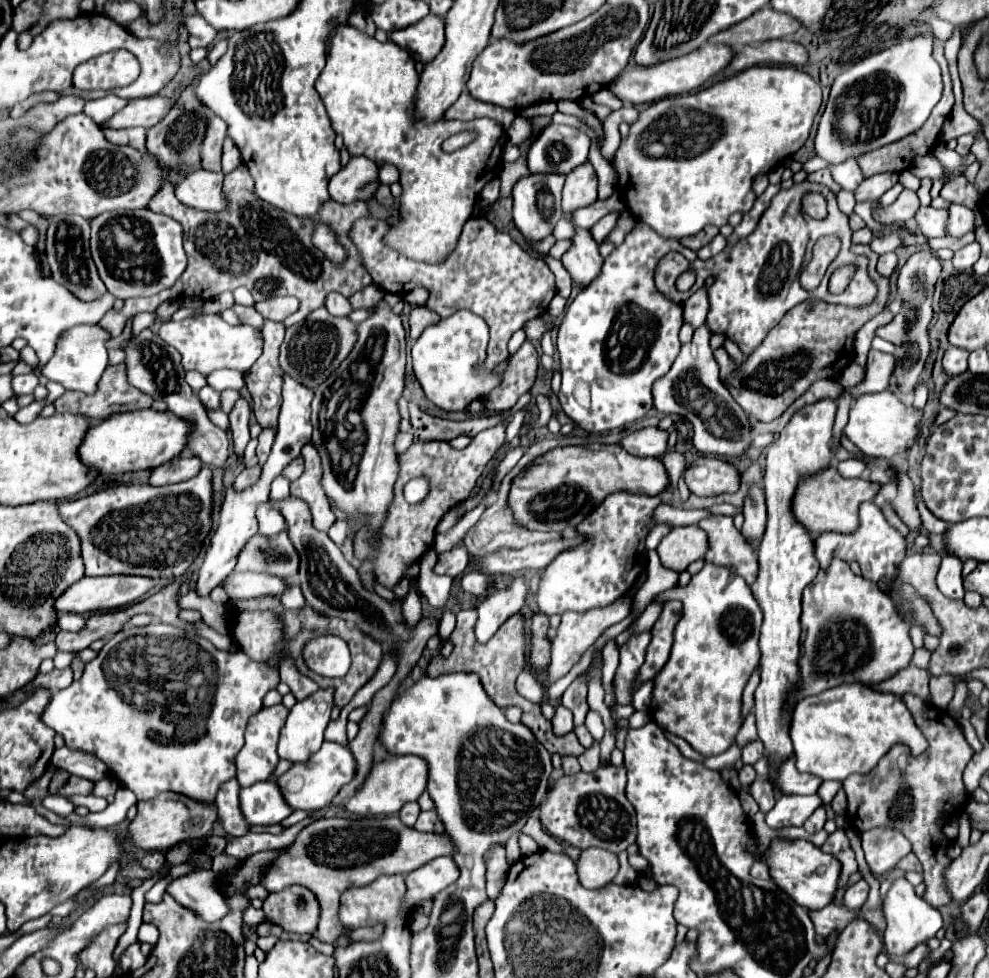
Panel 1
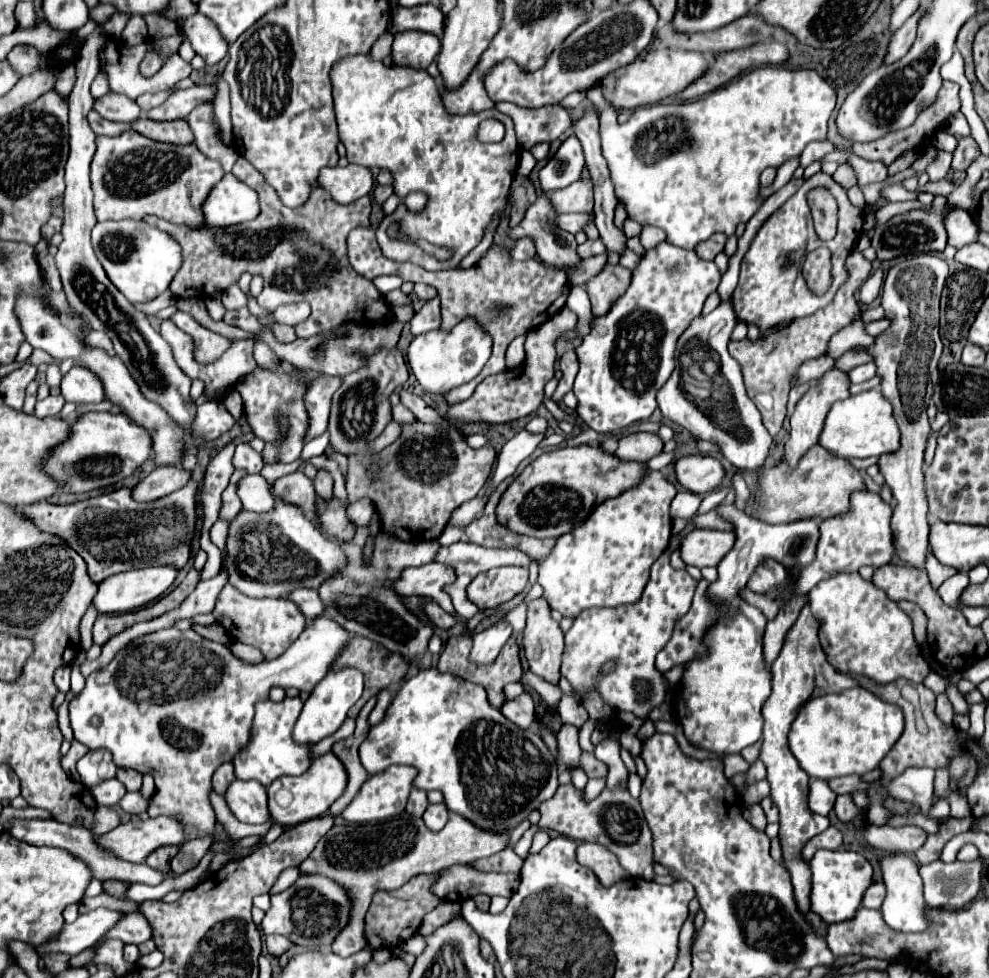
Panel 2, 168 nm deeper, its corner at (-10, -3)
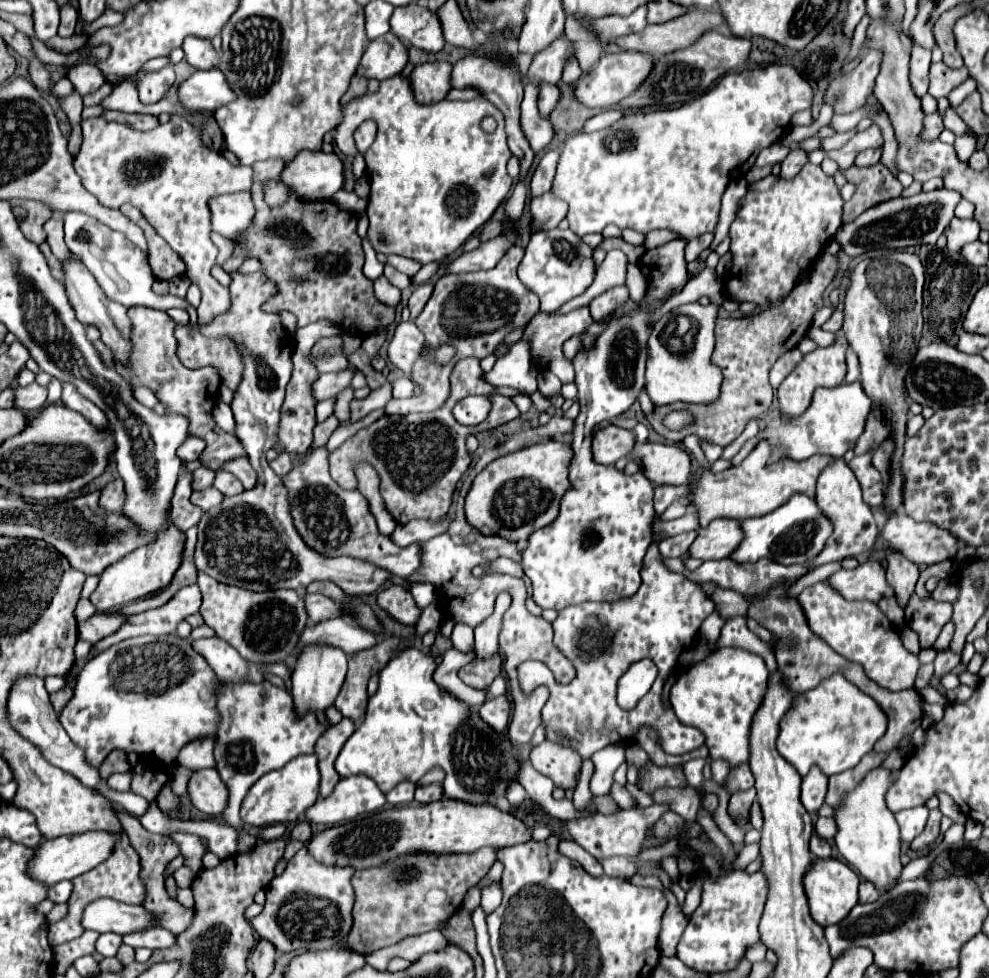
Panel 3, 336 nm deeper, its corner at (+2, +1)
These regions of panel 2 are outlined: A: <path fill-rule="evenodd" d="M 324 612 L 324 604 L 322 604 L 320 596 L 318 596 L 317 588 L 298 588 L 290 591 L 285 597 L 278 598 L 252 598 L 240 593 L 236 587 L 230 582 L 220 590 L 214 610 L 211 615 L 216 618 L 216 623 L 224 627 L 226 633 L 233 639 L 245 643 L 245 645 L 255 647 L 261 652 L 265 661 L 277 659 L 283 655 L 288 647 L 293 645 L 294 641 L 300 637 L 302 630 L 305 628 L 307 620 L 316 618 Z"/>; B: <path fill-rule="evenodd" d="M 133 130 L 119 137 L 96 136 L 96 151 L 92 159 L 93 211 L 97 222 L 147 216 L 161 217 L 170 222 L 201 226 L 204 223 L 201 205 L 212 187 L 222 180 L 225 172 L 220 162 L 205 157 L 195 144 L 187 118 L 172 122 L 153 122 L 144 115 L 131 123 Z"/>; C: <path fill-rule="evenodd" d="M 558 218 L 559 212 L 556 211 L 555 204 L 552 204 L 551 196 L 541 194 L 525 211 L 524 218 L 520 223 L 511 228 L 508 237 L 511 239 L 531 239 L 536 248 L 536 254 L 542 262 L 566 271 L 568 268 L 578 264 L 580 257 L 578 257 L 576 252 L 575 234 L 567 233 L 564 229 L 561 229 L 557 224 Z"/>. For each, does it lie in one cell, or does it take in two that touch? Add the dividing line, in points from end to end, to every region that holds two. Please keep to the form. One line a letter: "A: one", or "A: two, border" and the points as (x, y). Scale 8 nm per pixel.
A: two, border (284, 598), (289, 598), (307, 619)
B: two, border (133, 130), (135, 129), (147, 138), (159, 142), (194, 144)
C: one

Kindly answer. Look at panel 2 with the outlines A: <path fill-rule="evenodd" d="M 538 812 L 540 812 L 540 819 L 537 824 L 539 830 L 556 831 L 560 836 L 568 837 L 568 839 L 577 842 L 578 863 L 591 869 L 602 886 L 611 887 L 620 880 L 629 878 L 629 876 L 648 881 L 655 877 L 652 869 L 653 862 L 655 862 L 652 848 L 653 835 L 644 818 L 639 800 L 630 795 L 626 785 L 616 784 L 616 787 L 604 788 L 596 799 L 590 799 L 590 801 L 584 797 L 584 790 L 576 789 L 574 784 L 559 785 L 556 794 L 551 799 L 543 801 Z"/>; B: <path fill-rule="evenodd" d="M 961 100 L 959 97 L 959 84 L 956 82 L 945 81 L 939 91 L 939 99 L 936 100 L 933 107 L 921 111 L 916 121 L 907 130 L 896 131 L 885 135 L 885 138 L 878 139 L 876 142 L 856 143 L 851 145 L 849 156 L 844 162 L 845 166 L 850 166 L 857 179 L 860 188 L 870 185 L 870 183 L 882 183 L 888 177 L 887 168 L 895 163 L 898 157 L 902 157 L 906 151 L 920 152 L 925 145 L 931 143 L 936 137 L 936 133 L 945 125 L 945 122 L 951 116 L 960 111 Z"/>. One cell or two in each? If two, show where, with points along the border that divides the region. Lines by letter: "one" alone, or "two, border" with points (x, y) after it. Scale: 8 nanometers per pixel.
A: two, border (578, 843), (580, 841), (592, 841), (603, 844), (617, 857), (619, 864), (629, 875)
B: two, border (850, 151), (853, 151), (862, 158), (879, 161), (886, 168)

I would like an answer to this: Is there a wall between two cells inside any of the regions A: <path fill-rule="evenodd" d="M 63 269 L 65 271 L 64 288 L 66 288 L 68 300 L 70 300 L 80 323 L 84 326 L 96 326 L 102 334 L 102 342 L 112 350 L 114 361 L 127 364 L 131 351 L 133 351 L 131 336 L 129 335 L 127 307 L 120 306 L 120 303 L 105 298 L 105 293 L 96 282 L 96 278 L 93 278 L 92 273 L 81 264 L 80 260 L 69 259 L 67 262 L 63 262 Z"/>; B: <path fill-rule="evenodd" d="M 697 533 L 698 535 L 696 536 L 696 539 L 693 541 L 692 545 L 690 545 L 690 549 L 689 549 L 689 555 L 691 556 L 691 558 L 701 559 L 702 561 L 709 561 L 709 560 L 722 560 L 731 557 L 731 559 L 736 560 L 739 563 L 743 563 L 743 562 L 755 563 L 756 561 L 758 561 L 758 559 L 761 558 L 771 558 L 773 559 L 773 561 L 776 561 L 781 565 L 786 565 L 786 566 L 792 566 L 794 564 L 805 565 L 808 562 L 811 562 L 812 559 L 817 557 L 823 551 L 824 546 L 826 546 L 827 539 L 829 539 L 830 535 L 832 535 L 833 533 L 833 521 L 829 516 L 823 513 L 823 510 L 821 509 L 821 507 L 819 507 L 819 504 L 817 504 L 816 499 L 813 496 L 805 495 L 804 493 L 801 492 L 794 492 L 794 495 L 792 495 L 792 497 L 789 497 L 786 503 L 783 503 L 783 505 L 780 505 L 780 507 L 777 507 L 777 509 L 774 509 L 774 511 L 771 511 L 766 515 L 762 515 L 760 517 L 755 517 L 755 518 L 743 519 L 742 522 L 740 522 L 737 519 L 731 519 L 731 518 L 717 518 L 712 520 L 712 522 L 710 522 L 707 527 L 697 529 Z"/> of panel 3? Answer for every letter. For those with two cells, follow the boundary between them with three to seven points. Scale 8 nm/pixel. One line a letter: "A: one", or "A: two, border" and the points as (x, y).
A: one
B: two, border (741, 522), (743, 538), (731, 556)

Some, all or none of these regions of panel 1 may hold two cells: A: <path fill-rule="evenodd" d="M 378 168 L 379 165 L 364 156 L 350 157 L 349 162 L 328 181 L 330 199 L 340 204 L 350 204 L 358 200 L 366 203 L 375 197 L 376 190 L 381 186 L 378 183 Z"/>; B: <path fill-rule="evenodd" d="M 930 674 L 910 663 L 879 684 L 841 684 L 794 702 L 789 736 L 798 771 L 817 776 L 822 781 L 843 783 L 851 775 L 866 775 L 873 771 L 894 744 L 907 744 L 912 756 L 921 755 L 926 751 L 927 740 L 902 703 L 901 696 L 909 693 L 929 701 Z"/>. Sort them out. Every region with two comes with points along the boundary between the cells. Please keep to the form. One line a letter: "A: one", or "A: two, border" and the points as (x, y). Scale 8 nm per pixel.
A: one
B: two, border (868, 686), (876, 691), (891, 692), (900, 697)

